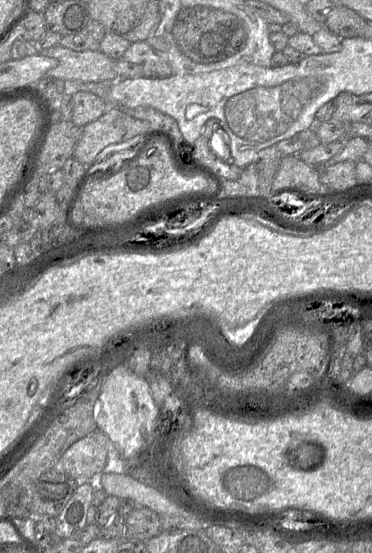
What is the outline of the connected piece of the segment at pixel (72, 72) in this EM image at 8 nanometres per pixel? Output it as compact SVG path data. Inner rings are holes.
M61 45L41 52L56 59L58 65L43 77L55 77L68 83L116 81L114 60L100 50L74 51Z

